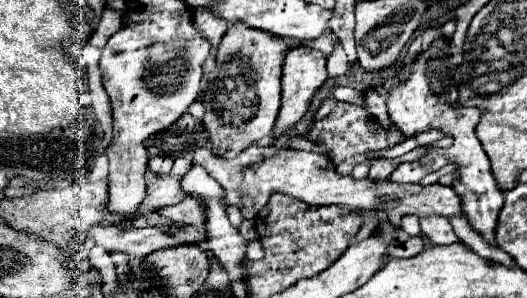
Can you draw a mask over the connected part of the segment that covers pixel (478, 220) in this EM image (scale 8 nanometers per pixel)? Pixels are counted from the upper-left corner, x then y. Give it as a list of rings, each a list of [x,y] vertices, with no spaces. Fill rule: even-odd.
[[[441,35],[429,45],[429,49],[421,51],[409,65],[405,65],[407,77],[387,91],[387,109],[389,117],[393,119],[395,125],[399,125],[405,137],[411,137],[427,129],[441,129],[445,135],[455,137],[455,143],[449,149],[435,149],[413,163],[401,163],[389,175],[389,179],[395,183],[416,184],[433,169],[443,167],[447,163],[455,163],[461,169],[461,175],[453,183],[453,189],[463,199],[463,215],[469,219],[471,227],[477,233],[481,233],[491,245],[495,245],[491,241],[491,229],[495,229],[495,217],[499,215],[499,205],[503,205],[503,191],[497,187],[489,157],[479,145],[479,139],[475,137],[475,127],[481,119],[481,111],[477,107],[455,107],[459,103],[459,89],[451,77],[455,71],[449,59],[451,55],[433,57],[433,53],[449,53],[449,51],[451,43],[445,35]]]

